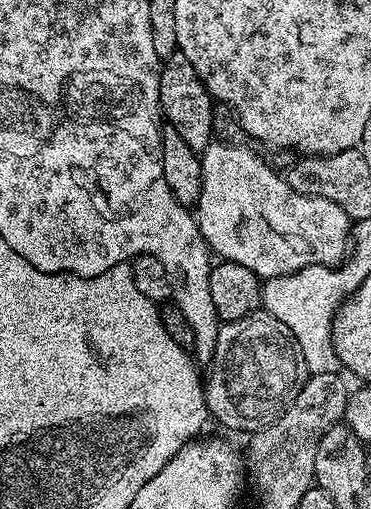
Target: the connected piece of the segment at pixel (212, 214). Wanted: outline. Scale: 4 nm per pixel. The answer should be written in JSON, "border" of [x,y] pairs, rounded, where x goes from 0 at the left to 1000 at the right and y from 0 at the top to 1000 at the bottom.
{"border":[[[569,281],[539,305],[544,310],[544,365],[539,367],[539,391],[528,405],[528,432],[555,479],[596,511],[647,517],[647,525],[668,525],[668,532],[679,532],[701,548],[763,544],[844,521],[898,521],[903,525],[919,521],[933,511],[938,491],[949,481],[949,428],[933,420],[927,407],[906,407],[906,399],[895,399],[871,387],[833,387],[817,379],[803,379],[774,360],[757,338],[736,340],[677,293],[674,289],[652,291],[647,287]]]}

